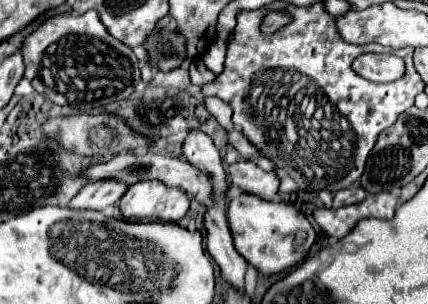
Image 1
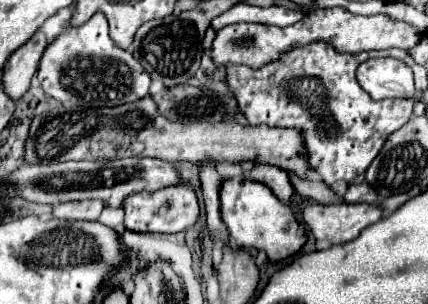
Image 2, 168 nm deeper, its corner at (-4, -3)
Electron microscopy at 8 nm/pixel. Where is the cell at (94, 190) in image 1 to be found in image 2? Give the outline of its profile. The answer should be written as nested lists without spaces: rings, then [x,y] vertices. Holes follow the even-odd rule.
[[[80,201],[80,203],[56,205],[52,215],[56,219],[68,219],[68,221],[96,221],[102,209],[104,205],[100,201]]]

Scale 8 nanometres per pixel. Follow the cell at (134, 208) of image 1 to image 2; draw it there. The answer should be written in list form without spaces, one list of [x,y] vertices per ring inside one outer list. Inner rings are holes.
[[[178,183],[174,187],[164,187],[154,193],[136,193],[124,199],[124,225],[130,231],[148,231],[148,233],[180,233],[188,231],[200,215],[200,205],[194,189],[190,185]]]

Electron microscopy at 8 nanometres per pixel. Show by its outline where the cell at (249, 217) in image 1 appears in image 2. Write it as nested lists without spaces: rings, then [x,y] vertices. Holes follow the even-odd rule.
[[[244,175],[222,179],[220,213],[222,221],[230,231],[232,243],[244,249],[264,249],[268,259],[272,261],[280,261],[294,255],[306,243],[306,231],[302,225],[296,223],[290,207],[282,205],[278,197],[268,189],[268,185],[254,179],[246,179]]]

